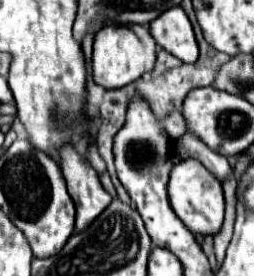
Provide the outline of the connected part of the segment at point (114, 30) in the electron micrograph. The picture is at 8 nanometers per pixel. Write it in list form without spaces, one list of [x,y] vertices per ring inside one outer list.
[[[106,25],[94,37],[94,83],[102,85],[104,89],[118,89],[136,81],[138,77],[154,69],[154,61],[156,43],[144,25]]]

